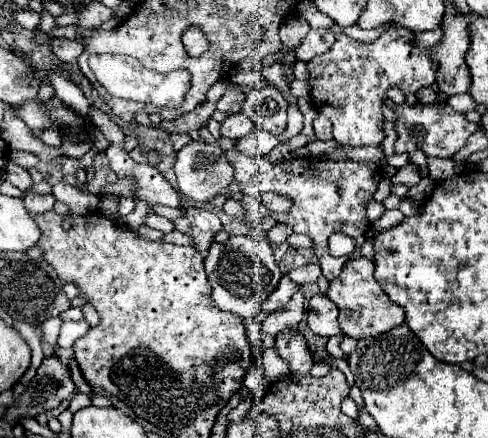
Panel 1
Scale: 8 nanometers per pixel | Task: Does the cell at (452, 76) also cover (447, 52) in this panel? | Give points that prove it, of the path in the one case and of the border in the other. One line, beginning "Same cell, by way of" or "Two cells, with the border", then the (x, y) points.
Same cell, by way of (448, 63)

